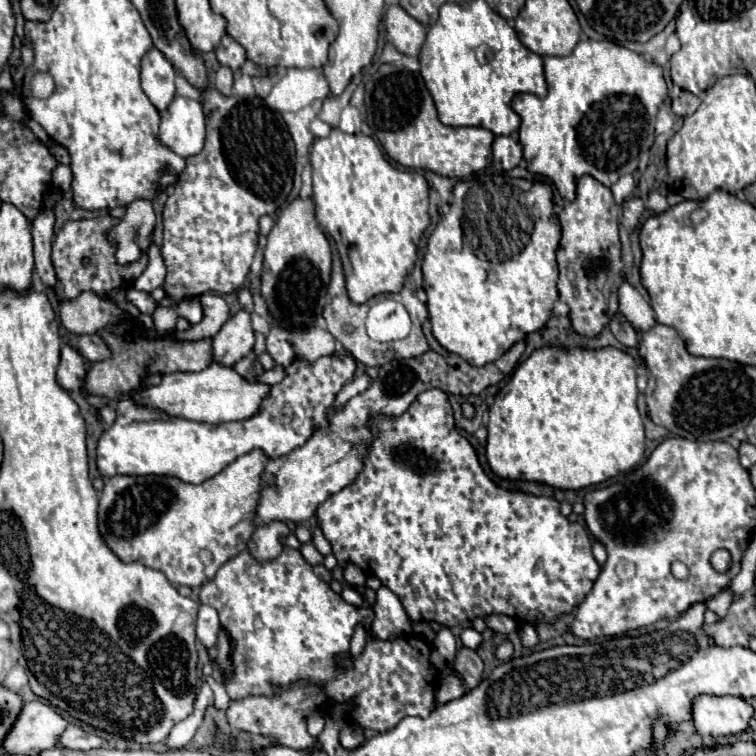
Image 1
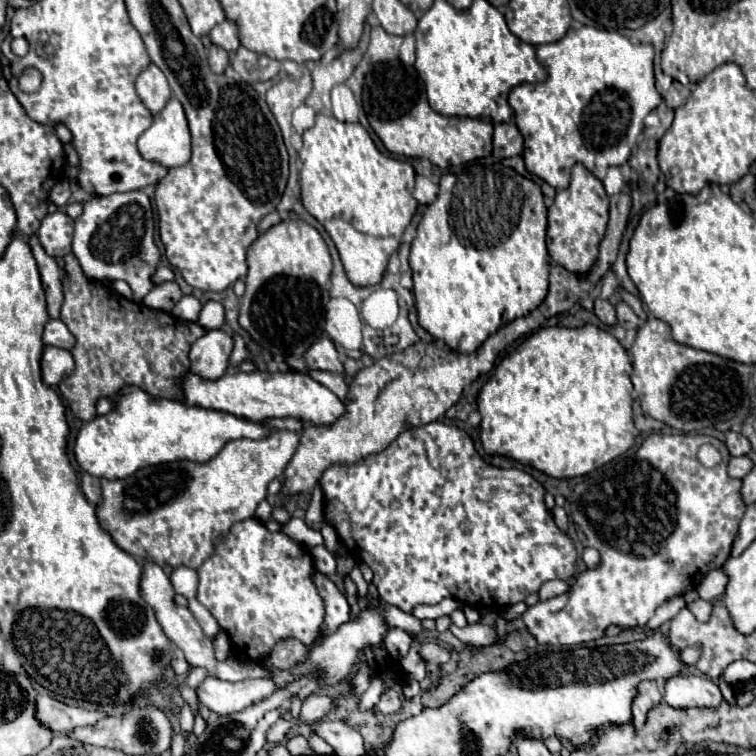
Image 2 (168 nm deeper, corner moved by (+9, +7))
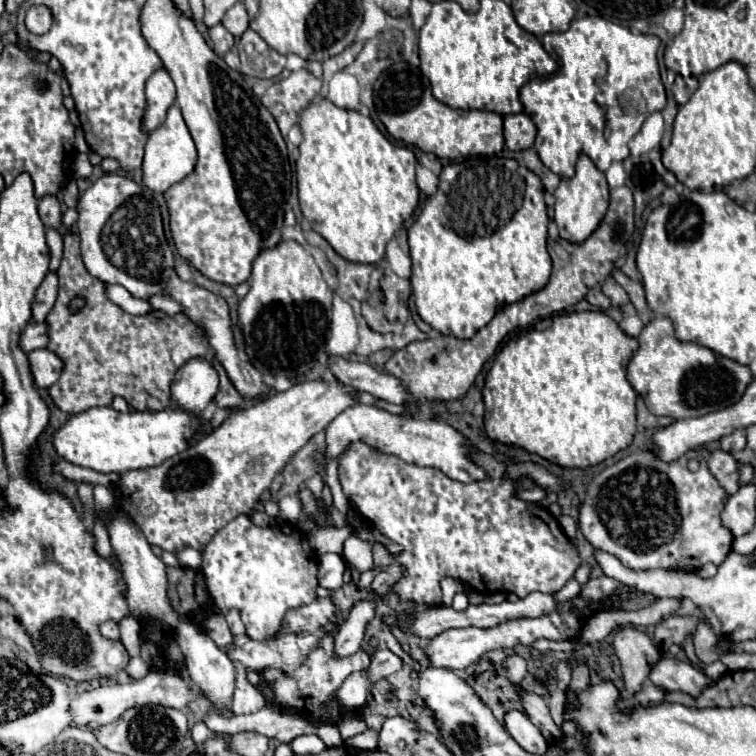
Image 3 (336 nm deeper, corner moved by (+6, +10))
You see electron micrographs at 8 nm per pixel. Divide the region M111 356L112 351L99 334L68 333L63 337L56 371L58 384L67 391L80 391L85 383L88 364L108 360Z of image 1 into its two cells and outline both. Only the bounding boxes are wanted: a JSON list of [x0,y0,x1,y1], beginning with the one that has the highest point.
[[63,333,112,364],[56,343,88,391]]

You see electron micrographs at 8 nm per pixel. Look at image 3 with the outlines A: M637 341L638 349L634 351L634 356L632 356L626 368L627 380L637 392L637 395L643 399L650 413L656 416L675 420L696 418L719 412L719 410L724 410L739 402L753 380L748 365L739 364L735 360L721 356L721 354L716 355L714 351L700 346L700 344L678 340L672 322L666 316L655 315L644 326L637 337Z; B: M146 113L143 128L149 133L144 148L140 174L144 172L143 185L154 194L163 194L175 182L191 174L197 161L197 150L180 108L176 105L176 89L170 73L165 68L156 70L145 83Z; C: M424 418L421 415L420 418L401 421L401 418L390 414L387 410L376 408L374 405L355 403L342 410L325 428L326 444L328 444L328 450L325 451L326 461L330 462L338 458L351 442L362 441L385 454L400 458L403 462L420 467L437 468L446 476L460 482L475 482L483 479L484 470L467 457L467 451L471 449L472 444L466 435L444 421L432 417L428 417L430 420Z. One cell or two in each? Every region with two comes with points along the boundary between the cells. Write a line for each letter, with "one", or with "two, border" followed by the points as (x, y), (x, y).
A: one
B: two, border (174, 102), (166, 110), (165, 117), (161, 122), (149, 133)
C: one

